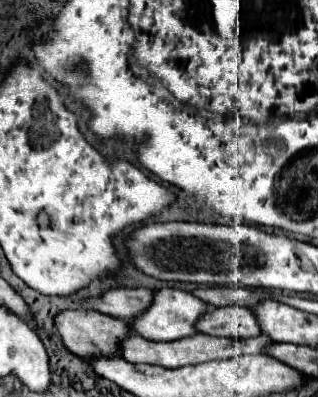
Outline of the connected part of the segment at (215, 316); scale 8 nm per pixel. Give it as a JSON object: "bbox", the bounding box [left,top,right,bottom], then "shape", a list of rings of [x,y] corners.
{"bbox":[199,306,261,338],"shape":[[[225,306],[207,312],[205,318],[199,320],[203,334],[211,336],[233,336],[233,338],[253,338],[261,334],[257,318],[247,308]]]}

